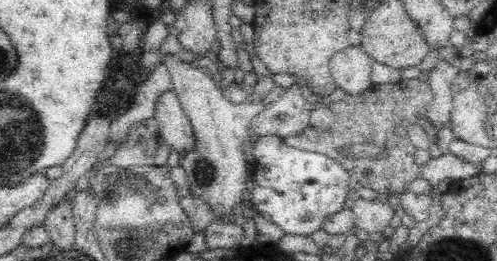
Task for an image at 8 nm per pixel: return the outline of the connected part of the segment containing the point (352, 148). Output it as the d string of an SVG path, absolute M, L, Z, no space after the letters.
M417 78L400 79L391 84L372 84L363 93L345 94L343 99L328 105L334 115L334 122L327 131L303 131L283 140L287 146L322 153L341 164L351 177L351 190L357 192L369 188L382 198L402 193L420 177L422 171L415 163L415 146L407 136L407 127L426 117L427 104L433 98L429 84Z

